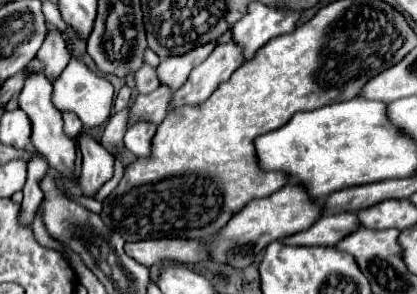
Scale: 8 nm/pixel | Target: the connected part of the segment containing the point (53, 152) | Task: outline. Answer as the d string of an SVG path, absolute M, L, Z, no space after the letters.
M30 71L30 75L26 75L26 83L18 95L18 105L20 109L28 115L30 123L32 123L32 147L42 153L52 169L58 169L62 175L66 175L68 179L74 179L74 159L76 159L76 145L74 139L70 139L64 129L62 129L62 115L60 111L54 107L52 103L52 83L44 77L44 73L40 71Z

